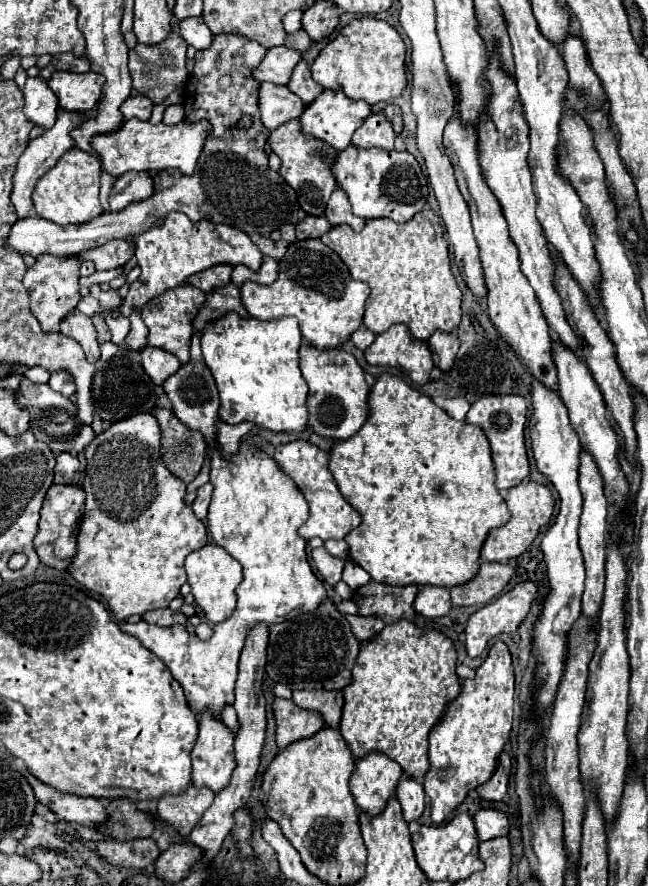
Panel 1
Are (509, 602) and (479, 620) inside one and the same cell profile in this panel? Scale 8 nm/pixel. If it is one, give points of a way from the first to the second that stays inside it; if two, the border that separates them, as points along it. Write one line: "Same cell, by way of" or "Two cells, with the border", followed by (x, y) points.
Same cell, by way of (479, 615)

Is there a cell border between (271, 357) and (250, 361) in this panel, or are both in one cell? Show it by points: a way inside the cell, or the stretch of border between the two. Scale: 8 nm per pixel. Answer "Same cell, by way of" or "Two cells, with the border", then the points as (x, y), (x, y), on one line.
Same cell, by way of (260, 355)

